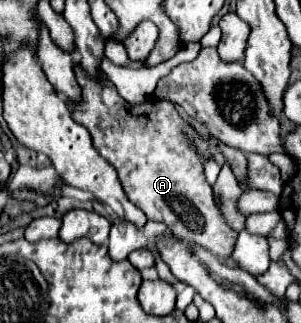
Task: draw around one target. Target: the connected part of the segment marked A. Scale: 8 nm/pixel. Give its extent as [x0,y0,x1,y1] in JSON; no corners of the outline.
[73,65,237,257]

